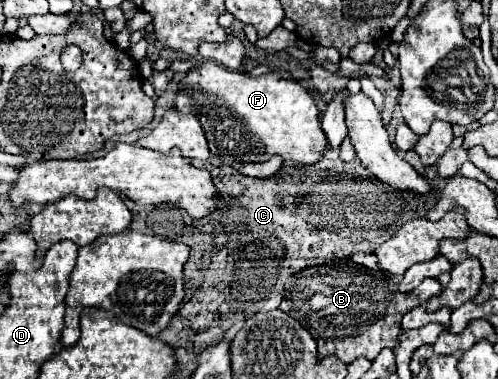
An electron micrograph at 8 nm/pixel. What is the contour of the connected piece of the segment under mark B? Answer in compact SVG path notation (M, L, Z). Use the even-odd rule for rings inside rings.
M333 259L291 275L285 281L279 307L313 335L321 359L337 355L343 363L351 363L357 357L373 361L385 347L395 349L401 333L401 317L417 305L421 305L417 293L401 293L399 283L389 273L357 265L349 259Z

